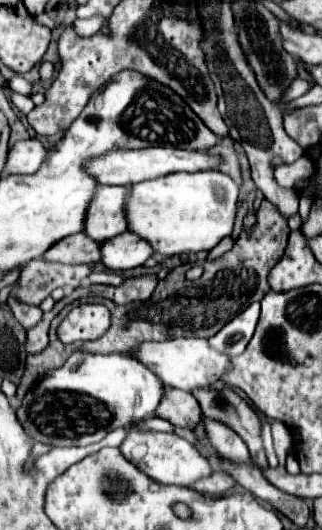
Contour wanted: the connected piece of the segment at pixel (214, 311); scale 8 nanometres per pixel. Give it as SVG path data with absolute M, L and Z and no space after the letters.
M263 200L257 210L257 220L259 220L257 226L253 230L243 232L227 254L223 254L219 260L203 262L205 272L201 274L201 278L197 278L193 282L187 280L185 272L193 264L181 264L167 278L159 280L157 290L151 294L149 300L143 300L143 302L137 300L137 302L121 306L121 304L113 304L111 300L103 298L103 304L111 310L113 324L99 340L63 344L57 338L57 334L55 334L57 324L65 318L65 314L73 306L77 306L81 302L69 304L51 322L49 346L41 354L27 356L23 380L17 386L17 396L25 394L33 386L33 382L39 380L49 368L59 368L75 350L93 352L93 354L111 354L111 352L129 354L129 352L133 352L135 346L139 346L141 342L147 342L147 340L167 340L167 338L177 338L177 336L195 336L195 338L215 336L231 318L235 318L239 312L243 312L243 308L247 308L253 302L259 302L267 294L267 290L269 290L267 274L285 252L287 238L289 238L289 226L287 226L287 218L281 212L277 212L275 204L271 204L269 200Z

